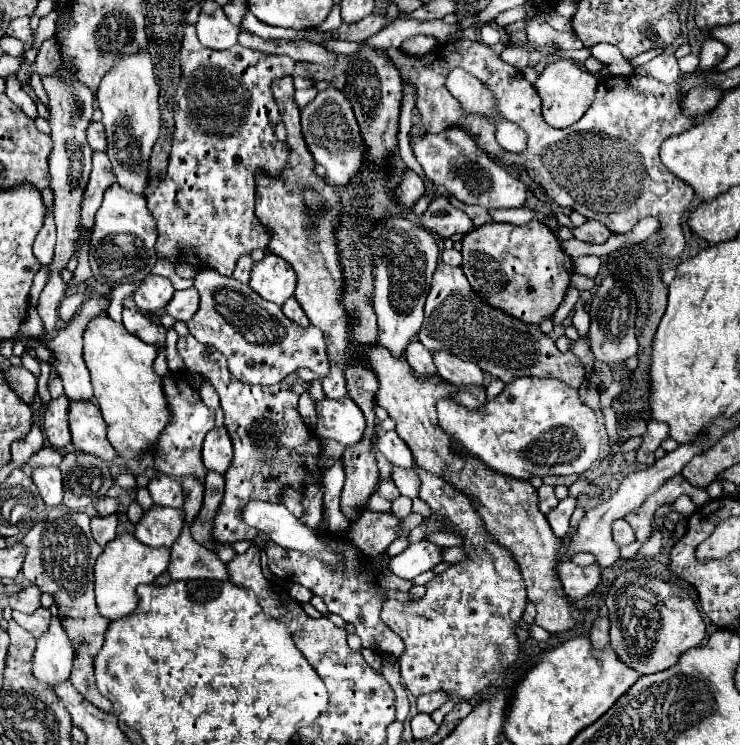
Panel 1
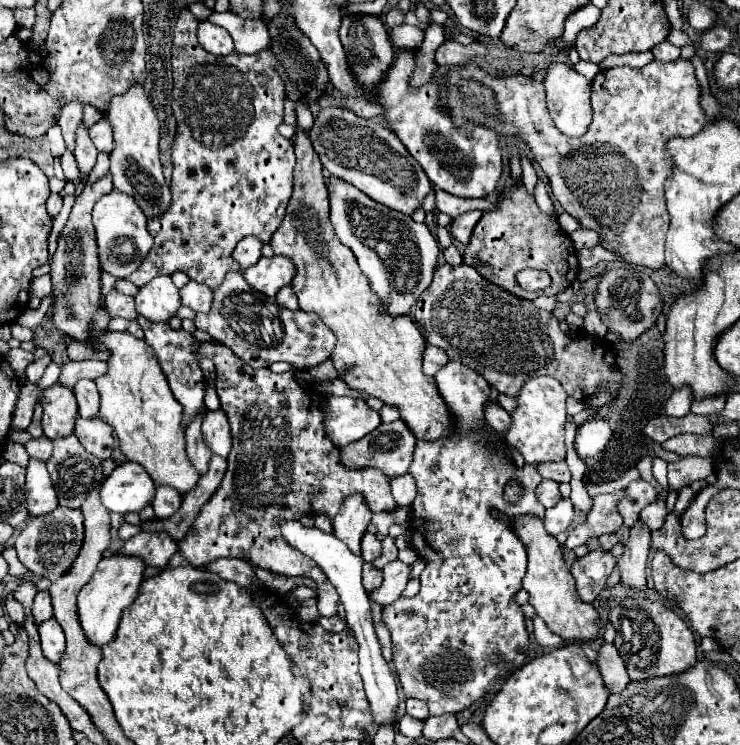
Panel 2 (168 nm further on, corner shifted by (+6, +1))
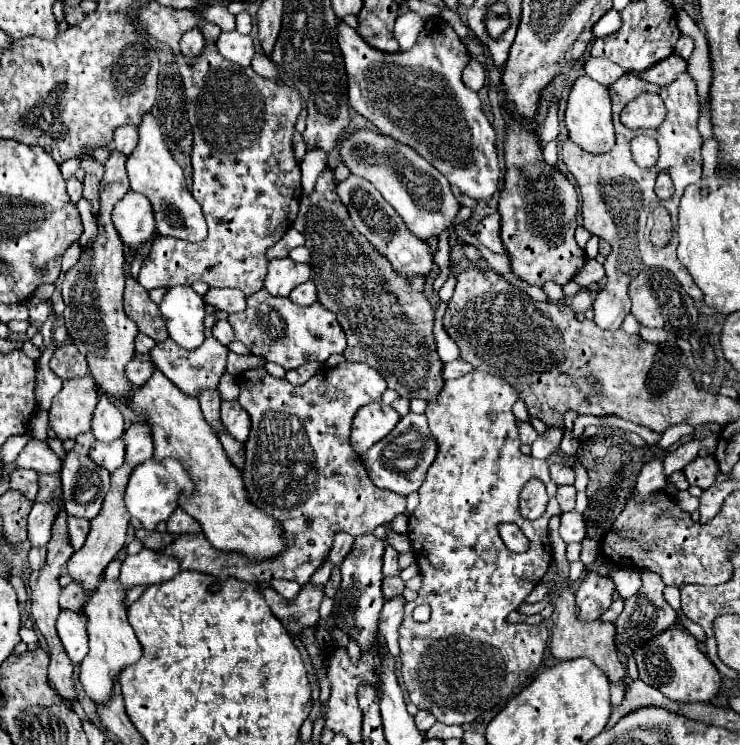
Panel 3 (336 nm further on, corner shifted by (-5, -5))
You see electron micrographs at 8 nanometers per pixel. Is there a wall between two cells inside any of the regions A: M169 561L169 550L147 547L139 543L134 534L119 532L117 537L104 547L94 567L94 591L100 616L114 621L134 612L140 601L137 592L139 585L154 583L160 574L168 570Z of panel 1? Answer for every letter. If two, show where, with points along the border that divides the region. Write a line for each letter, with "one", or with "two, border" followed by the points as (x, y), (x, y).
A: one

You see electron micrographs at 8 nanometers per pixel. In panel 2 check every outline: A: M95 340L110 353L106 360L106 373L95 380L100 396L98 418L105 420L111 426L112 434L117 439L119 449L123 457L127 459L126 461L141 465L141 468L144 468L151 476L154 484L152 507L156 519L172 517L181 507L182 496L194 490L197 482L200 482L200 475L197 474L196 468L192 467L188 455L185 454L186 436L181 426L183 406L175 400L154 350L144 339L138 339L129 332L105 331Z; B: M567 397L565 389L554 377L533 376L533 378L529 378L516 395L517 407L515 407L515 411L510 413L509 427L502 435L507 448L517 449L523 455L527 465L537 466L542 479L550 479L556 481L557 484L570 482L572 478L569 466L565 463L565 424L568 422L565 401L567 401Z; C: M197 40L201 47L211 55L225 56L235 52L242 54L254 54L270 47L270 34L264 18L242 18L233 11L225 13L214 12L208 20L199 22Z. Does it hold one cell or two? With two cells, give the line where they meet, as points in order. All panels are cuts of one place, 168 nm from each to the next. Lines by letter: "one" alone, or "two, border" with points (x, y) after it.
A: two, border (154, 484), (171, 486), (181, 496)
B: two, border (564, 460), (559, 462), (541, 462), (537, 466)
C: two, border (208, 20), (219, 24), (228, 32), (234, 49)

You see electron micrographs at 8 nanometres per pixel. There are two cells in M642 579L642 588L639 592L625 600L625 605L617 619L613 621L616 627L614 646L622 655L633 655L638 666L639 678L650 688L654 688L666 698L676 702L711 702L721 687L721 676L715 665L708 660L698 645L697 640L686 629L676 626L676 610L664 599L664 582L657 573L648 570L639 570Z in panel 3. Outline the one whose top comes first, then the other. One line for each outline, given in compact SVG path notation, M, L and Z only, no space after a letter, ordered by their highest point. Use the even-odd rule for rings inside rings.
M639 570L642 579L642 588L639 592L625 600L625 605L617 619L613 621L616 627L614 646L622 655L635 655L639 648L645 646L649 641L670 629L676 623L676 610L664 599L664 582L657 573L648 570Z
M676 624L657 634L633 656L641 681L676 702L711 702L720 691L722 678L696 642L691 633Z

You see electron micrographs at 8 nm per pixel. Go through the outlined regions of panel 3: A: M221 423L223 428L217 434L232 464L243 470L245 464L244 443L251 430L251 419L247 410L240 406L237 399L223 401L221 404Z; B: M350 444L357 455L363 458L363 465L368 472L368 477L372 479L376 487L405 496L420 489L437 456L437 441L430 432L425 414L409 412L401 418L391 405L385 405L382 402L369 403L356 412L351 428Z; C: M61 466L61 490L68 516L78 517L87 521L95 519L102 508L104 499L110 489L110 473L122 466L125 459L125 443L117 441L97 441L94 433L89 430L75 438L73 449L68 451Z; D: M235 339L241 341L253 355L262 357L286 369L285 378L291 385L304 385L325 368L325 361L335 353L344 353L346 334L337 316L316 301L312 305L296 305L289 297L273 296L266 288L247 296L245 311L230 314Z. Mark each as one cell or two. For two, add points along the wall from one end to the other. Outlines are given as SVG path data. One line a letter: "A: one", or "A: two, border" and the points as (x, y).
A: two, border (223, 426), (231, 436), (243, 443)
B: two, border (401, 418), (385, 436), (361, 456)
C: two, border (94, 439), (88, 455), (98, 465), (103, 466), (110, 472)
D: two, border (324, 364), (311, 361), (287, 370)

